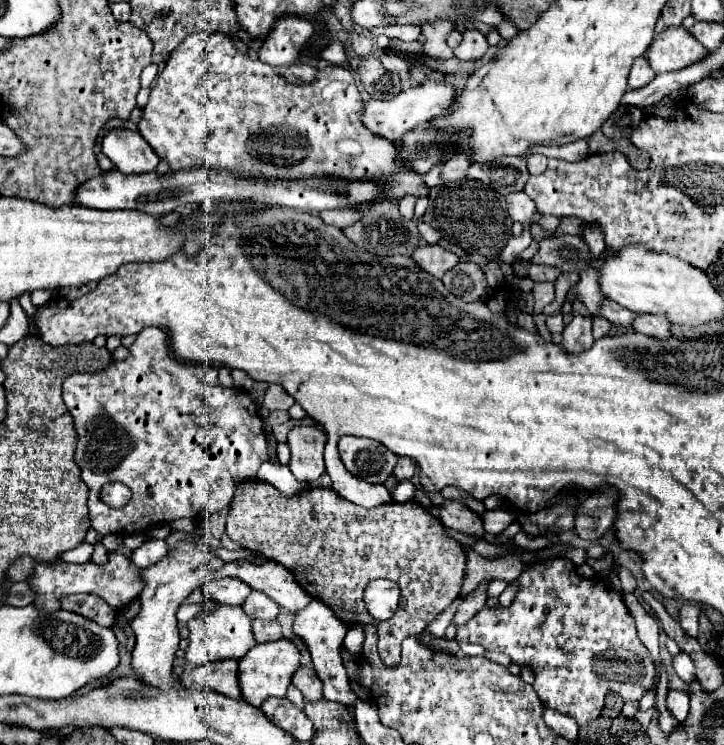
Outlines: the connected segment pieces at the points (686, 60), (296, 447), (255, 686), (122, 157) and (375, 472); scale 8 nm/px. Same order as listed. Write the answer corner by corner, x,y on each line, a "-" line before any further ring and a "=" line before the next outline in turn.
665,27
659,35
655,35
645,59
655,73
665,73
685,69
705,55
707,49
695,37
691,37
687,29
=
293,427
287,437
287,445
291,449
289,469
299,481
315,481
325,473
323,463
323,447
325,433
319,427
=
287,639
255,645
251,651
247,651
247,655
243,659
239,659
241,697
249,705
255,705
255,707
261,707
261,703
267,697
285,697
285,691
291,683
291,675
299,667
299,659
301,659
299,649
=
113,129
103,139
103,153
111,157
121,173
149,173
155,171
159,157
147,141
129,129
=
351,435
339,439
339,455
353,475
363,477
369,483
385,483
397,463
397,455
379,441

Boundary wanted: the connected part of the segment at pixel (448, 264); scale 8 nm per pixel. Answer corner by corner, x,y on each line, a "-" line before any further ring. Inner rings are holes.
439,245
417,247
417,249
413,251
411,259
413,259
423,271
427,271
429,275
433,275
433,277
437,277
437,279
441,279
449,269
453,269
453,267
461,261
455,253
451,253
451,251
447,251
447,249
439,247

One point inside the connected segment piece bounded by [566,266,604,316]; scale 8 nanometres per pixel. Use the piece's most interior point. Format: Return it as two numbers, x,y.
587,290

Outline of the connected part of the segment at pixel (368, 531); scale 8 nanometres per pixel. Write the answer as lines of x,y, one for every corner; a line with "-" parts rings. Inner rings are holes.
257,479
241,481
235,489
235,495
229,505
227,515
227,537
239,543
245,549
251,549
263,555
269,561
281,563
287,567
295,581
307,591
313,599
325,601
327,607
345,623
345,625
369,625
373,617
365,609
363,591
373,579
391,579
401,589
401,599
395,615
379,623
379,653
381,661
387,667
399,665
401,659
401,641
409,635
419,635
443,609
447,609
461,591
465,579
465,549
445,533
445,527
421,505
407,503
387,503
373,509
355,505
339,497
333,489
305,489
297,495
285,495
273,485

